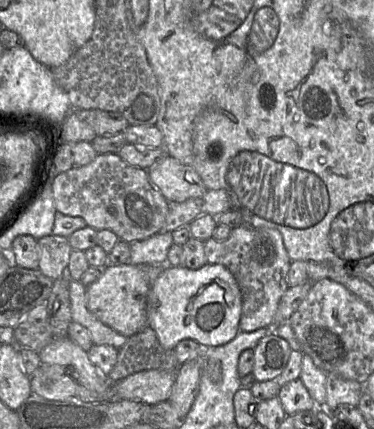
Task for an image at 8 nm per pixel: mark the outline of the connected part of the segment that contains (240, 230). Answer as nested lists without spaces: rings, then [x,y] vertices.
[[[242,224],[232,229],[229,237],[223,242],[218,242],[212,237],[206,240],[204,249],[207,262],[226,267],[238,284],[242,298],[239,331],[251,332],[271,326],[279,302],[289,288],[287,275],[292,262],[281,233],[273,228],[254,228]]]

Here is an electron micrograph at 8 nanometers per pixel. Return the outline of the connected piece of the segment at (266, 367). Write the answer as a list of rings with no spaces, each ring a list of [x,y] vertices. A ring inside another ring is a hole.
[[[272,333],[254,347],[252,374],[258,382],[273,380],[285,369],[292,351],[289,343]]]

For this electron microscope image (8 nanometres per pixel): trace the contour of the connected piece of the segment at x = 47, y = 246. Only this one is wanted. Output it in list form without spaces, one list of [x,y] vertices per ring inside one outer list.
[[[49,235],[37,240],[40,251],[39,270],[55,281],[66,271],[70,253],[68,238]]]

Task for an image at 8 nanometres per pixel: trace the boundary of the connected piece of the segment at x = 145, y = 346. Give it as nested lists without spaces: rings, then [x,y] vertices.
[[[147,326],[140,332],[128,337],[126,343],[118,349],[117,361],[107,376],[111,383],[116,383],[125,377],[145,370],[177,371],[180,363],[174,349],[165,349],[161,346],[155,331]]]

